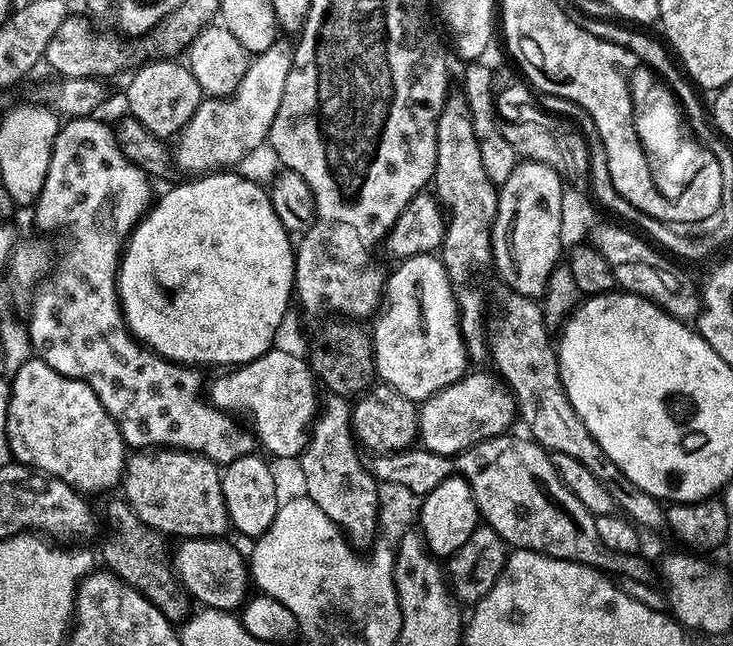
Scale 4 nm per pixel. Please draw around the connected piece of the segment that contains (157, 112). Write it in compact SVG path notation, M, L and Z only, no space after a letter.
M176 58L155 59L149 59L131 73L133 76L128 84L127 111L155 136L172 138L184 129L186 122L190 122L194 110L198 110L202 93L198 78L194 78L187 63Z

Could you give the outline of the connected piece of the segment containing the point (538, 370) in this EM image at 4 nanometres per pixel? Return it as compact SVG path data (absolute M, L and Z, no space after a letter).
M500 286L496 301L491 301L488 322L488 356L496 363L495 371L512 390L516 398L519 419L524 419L527 435L542 445L549 453L570 454L578 458L582 466L593 471L604 486L610 490L619 511L641 529L661 528L666 524L666 508L646 490L634 486L611 458L598 446L598 442L586 430L586 422L578 418L560 377L560 363L556 360L553 333L544 321L543 307L533 297L518 294L512 288Z

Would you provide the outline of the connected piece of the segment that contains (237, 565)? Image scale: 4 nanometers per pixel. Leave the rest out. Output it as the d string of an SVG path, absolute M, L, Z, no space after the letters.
M194 536L181 539L177 544L180 545L174 548L176 577L179 578L185 593L195 603L197 600L197 605L215 608L217 612L232 612L249 599L249 561L245 553L240 553L228 538Z

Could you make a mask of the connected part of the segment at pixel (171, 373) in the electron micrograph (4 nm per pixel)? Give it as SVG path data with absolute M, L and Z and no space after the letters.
M77 116L65 119L61 123L60 132L56 136L56 141L52 147L52 157L50 158L50 166L46 174L46 182L42 186L42 194L38 194L34 205L37 226L44 232L64 232L65 240L64 249L61 250L60 256L58 252L58 255L55 257L52 271L36 285L30 296L30 299L32 299L32 314L29 318L26 318L26 325L33 353L39 359L44 360L46 366L58 370L58 374L86 382L90 386L90 390L94 390L98 402L102 402L102 406L114 418L117 426L120 427L120 433L123 434L125 445L129 449L155 450L157 448L180 448L184 452L197 452L199 456L210 458L218 466L229 464L243 456L253 455L258 448L258 441L255 435L247 427L244 429L239 424L241 421L235 415L223 412L220 408L215 408L206 399L202 388L200 392L200 376L196 373L199 371L187 364L175 364L173 360L167 360L166 357L158 355L152 349L144 347L132 335L132 331L128 329L128 324L124 321L124 312L120 309L120 292L116 288L116 275L120 273L120 257L124 254L124 245L127 244L128 237L132 235L132 231L134 231L140 219L144 217L145 212L148 211L153 203L154 195L152 196L152 188L148 185L148 180L150 181L149 173L136 165L133 160L129 160L127 154L120 149L113 125L111 123L109 125L103 124L102 121L96 119L92 116Z

